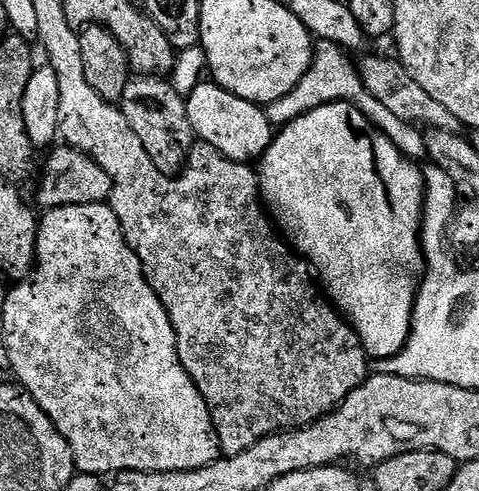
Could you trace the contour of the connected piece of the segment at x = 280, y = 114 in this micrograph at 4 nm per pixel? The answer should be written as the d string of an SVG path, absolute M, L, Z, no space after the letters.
M317 41L313 49L312 65L310 70L306 70L306 74L302 74L302 82L298 82L298 86L294 86L294 90L290 90L286 98L278 98L273 104L267 105L269 122L274 126L283 126L302 118L302 114L310 114L310 110L318 110L318 106L337 103L352 104L362 110L367 120L382 130L405 157L413 162L425 161L428 151L423 133L415 125L395 117L382 102L378 101L378 98L374 98L361 82L359 69L350 60L351 57L336 43Z

